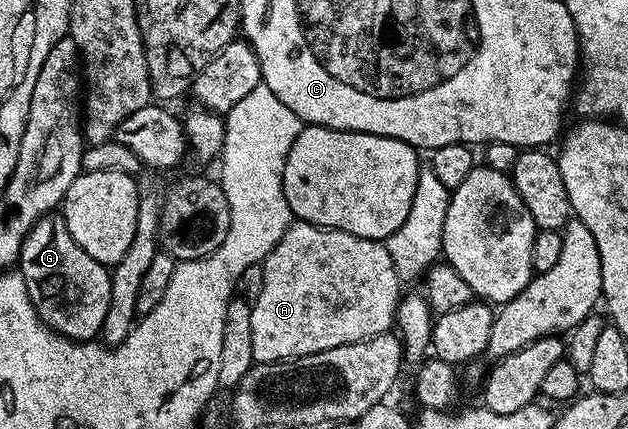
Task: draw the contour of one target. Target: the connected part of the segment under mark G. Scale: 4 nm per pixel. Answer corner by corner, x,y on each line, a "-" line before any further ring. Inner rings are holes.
59,211
47,212
42,218
34,222
34,226
26,234
20,247
18,261
20,277
26,282
26,290
30,294
30,302
36,307
41,322
47,324
59,336
71,340
92,342
100,336
100,327
106,318
106,306
110,306
110,282
112,281
109,269
98,263
70,234
63,215

